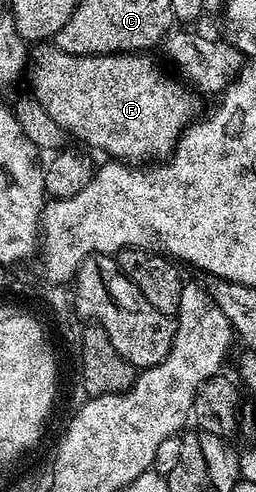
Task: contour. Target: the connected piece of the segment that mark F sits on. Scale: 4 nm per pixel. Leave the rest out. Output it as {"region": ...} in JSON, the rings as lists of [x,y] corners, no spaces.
{"region":[[[46,42],[41,46],[35,47],[32,52],[32,59],[28,65],[28,80],[30,76],[30,88],[34,99],[40,102],[40,106],[44,106],[44,110],[48,110],[48,118],[52,118],[52,122],[56,122],[67,133],[70,132],[78,140],[83,140],[90,148],[99,148],[102,152],[107,152],[107,157],[113,158],[118,162],[129,162],[131,165],[138,166],[143,162],[141,160],[150,160],[146,162],[158,162],[163,158],[169,157],[174,151],[174,147],[178,145],[178,140],[183,132],[194,123],[198,108],[199,97],[181,79],[175,78],[173,75],[165,76],[162,68],[153,60],[153,55],[139,54],[136,52],[120,52],[113,56],[69,56],[64,50],[55,48],[53,43]]]}

